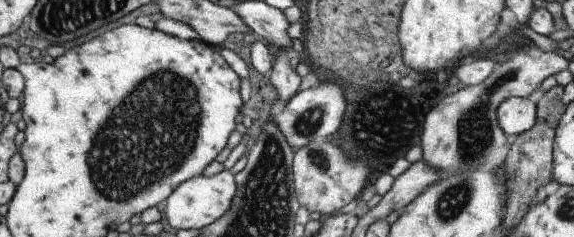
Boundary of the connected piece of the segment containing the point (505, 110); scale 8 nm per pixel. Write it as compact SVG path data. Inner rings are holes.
M509 97L495 111L503 134L520 135L535 124L535 105L526 97Z

